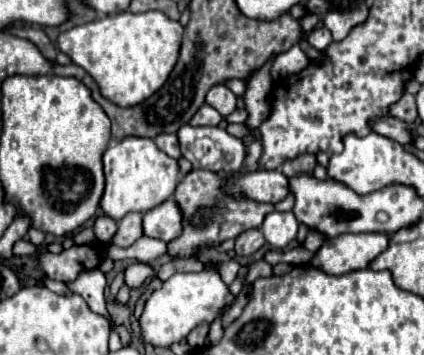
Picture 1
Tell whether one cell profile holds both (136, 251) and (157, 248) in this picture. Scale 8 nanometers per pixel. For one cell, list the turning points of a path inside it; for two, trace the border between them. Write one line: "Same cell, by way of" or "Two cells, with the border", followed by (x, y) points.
Same cell, by way of (147, 249)

